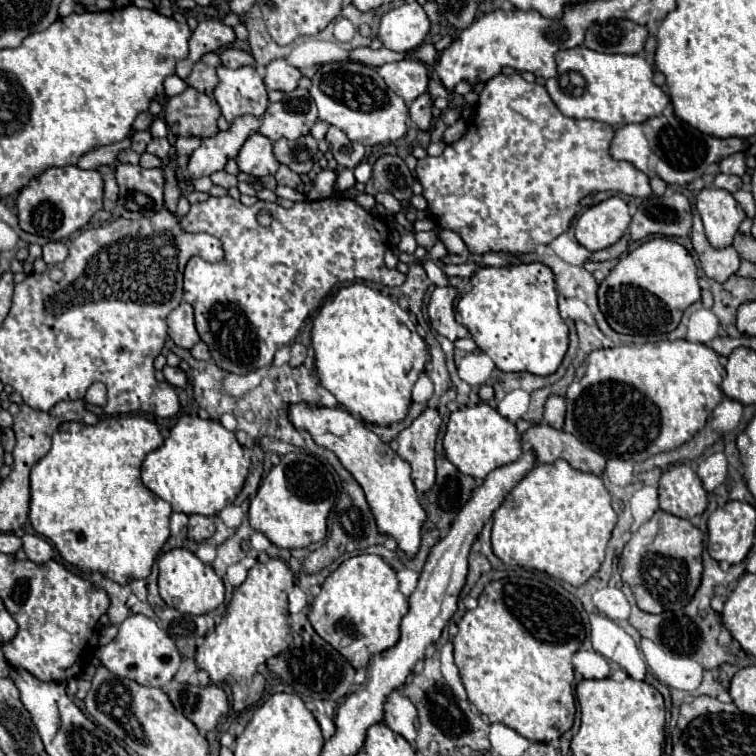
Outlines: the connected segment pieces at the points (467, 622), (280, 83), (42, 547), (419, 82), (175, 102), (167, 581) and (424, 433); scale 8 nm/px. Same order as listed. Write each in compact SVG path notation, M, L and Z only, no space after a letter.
M506 577L506 579L498 579L492 581L484 587L482 595L478 597L478 607L472 611L466 611L466 615L462 617L462 621L458 623L458 633L452 639L454 643L454 663L460 671L462 677L462 685L468 693L468 701L482 713L488 717L490 723L502 723L512 727L514 731L518 731L522 737L530 739L530 741L552 741L558 739L562 733L566 733L574 723L576 713L576 700L574 696L574 669L572 669L572 655L580 649L584 641L584 625L582 625L582 617L576 611L576 607L560 593L556 593L554 589L550 589L548 585L534 581L534 579L524 579L524 577Z
M274 59L268 67L266 67L266 77L264 83L268 89L278 89L278 91L294 91L298 87L302 73L292 67L286 59Z
M24 535L22 537L22 549L26 553L26 557L34 563L44 563L48 559L52 559L52 545L42 539L40 535Z
M402 59L396 63L386 63L378 67L378 73L386 81L386 85L400 95L408 105L426 93L428 89L428 69L422 61L418 59Z
M194 87L170 97L164 107L164 121L176 137L208 139L220 131L218 117L220 107L216 99L194 91Z
M170 549L158 557L158 587L160 597L166 601L168 607L174 607L182 613L202 615L214 611L224 601L224 583L208 563L202 563L192 551L188 549Z
M426 409L418 419L412 421L398 437L398 455L410 463L412 481L418 493L426 493L436 480L435 445L440 429L440 417L436 409Z

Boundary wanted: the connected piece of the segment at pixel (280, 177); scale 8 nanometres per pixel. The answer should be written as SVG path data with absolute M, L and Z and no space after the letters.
M280 165L278 173L274 177L276 177L278 185L286 185L286 187L292 187L292 189L296 189L300 185L300 175L290 171L286 165Z

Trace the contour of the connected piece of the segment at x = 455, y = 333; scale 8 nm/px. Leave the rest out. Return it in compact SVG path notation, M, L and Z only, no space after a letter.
M436 287L430 297L430 305L428 305L430 325L450 341L470 337L470 331L456 323L454 316L456 293L458 291L454 287Z

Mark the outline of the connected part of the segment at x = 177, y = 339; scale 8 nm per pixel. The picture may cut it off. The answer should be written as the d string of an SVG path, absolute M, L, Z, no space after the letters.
M182 301L166 319L168 329L170 329L170 337L178 347L184 349L192 349L194 343L200 341L200 335L196 331L194 325L194 309L190 307L190 303Z

